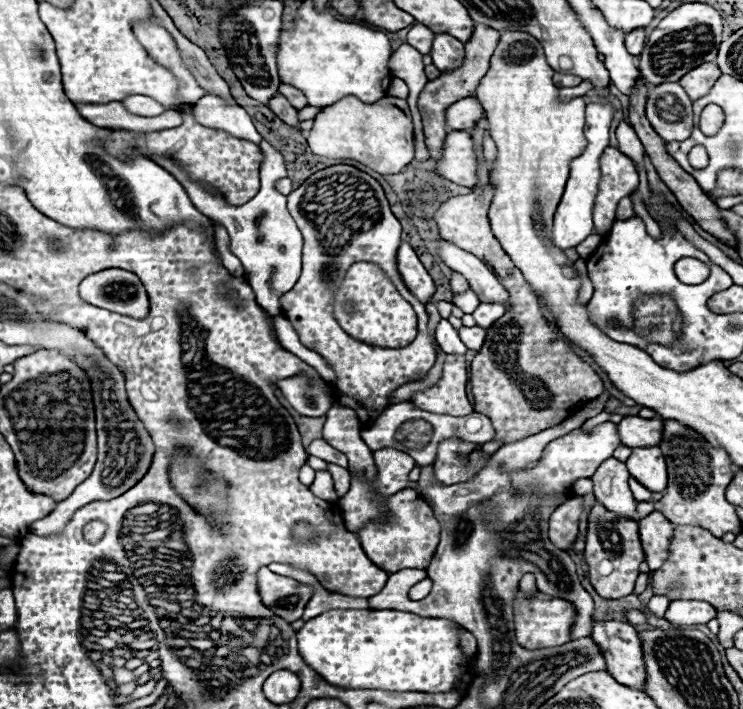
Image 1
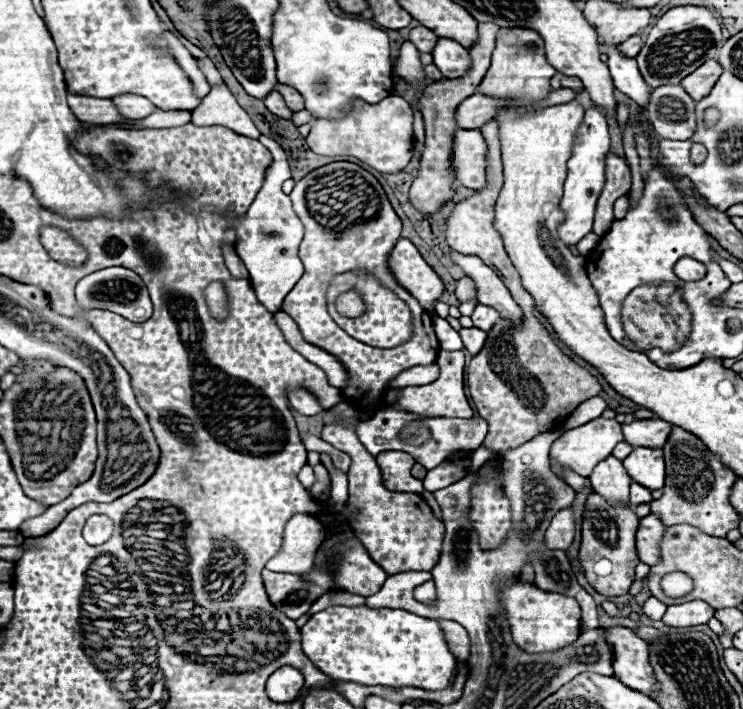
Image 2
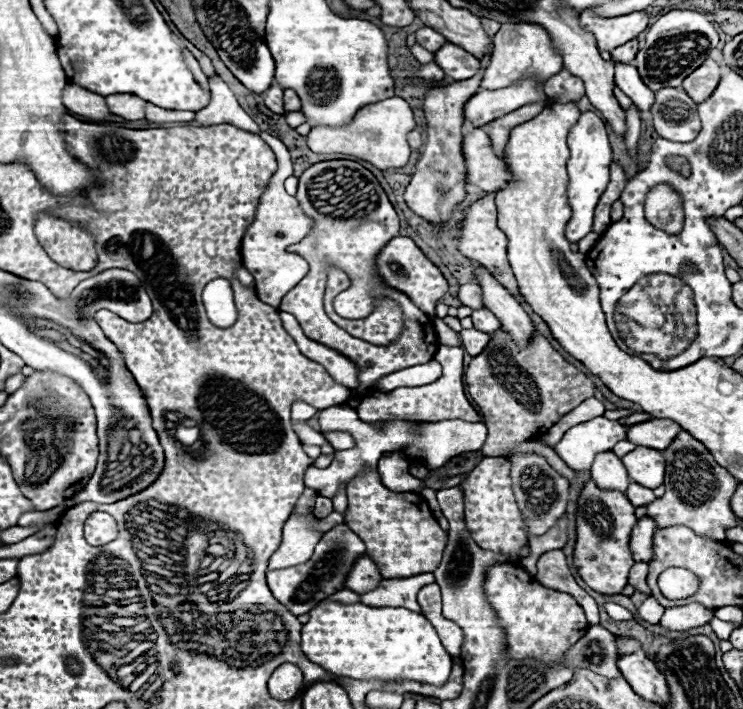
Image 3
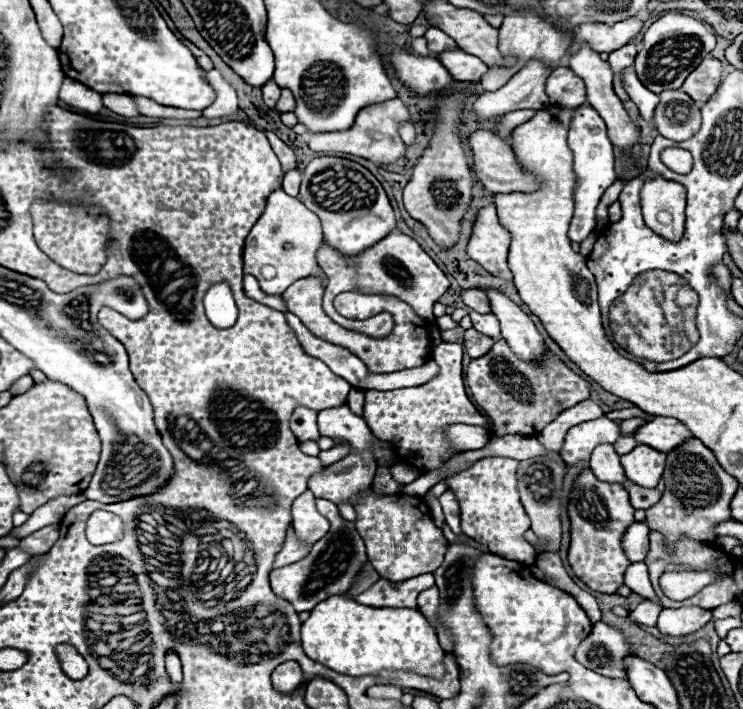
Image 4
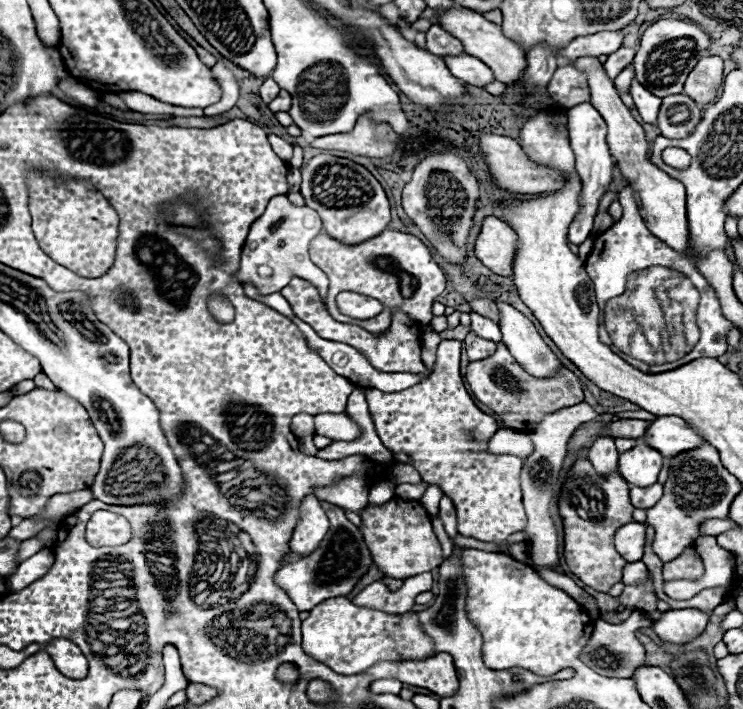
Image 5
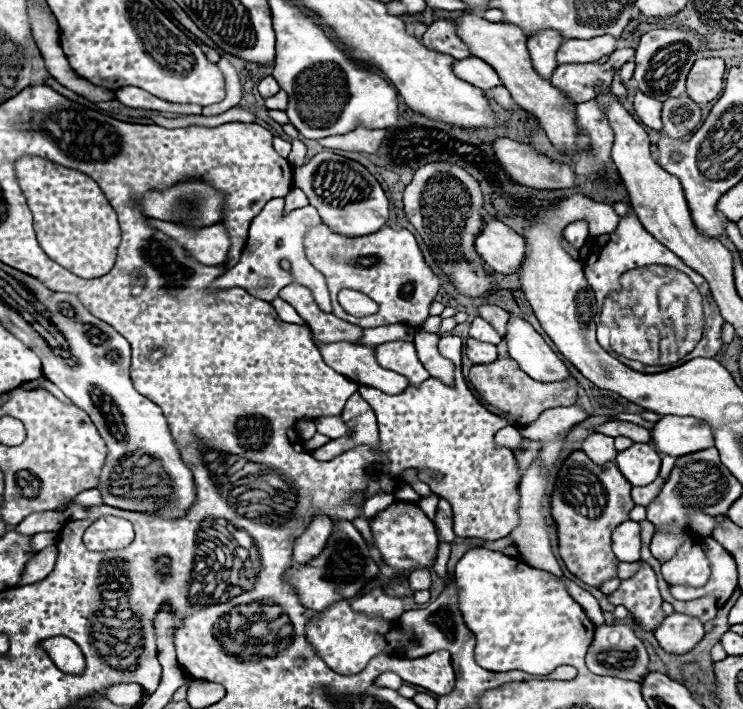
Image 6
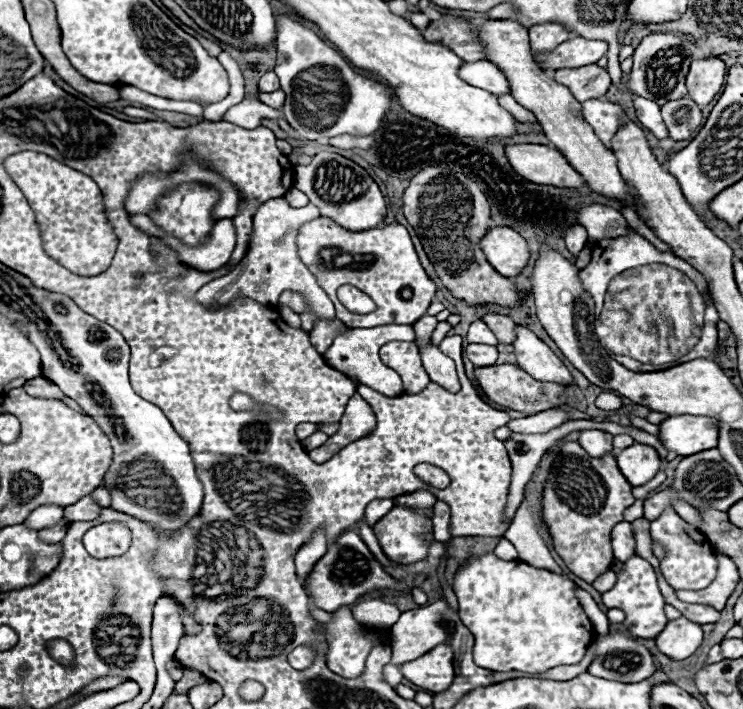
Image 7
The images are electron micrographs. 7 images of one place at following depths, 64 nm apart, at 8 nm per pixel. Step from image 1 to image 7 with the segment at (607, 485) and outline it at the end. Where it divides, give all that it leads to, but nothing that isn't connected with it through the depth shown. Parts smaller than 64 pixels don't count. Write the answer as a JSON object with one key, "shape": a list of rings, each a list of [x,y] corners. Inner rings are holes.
{"shape":[[[582,430],[578,442],[592,458],[600,458],[612,452],[612,436],[602,430]]]}

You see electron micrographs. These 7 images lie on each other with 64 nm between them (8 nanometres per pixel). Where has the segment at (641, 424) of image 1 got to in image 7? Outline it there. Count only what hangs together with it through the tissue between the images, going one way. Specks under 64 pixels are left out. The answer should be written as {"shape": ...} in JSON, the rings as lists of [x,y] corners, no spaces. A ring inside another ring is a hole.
{"shape":[[[668,416],[658,428],[662,446],[678,456],[692,456],[718,444],[716,420],[706,416]]]}

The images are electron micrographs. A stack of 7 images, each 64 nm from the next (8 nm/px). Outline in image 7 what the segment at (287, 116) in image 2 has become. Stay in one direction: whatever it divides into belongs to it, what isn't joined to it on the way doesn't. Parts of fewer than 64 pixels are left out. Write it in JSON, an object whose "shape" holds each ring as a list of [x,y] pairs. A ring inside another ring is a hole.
{"shape":[[[266,72],[266,74],[260,78],[258,88],[260,88],[262,92],[276,92],[276,90],[280,90],[280,84],[278,84],[276,74],[274,74],[274,72]]]}

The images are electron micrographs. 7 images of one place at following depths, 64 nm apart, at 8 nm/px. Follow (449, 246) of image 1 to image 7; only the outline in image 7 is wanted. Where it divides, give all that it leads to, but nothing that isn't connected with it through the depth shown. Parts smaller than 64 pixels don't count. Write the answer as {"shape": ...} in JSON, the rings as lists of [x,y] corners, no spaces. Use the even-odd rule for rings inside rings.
{"shape":[[[516,326],[516,340],[512,342],[516,362],[532,378],[556,384],[572,384],[572,374],[560,358],[526,326]]]}

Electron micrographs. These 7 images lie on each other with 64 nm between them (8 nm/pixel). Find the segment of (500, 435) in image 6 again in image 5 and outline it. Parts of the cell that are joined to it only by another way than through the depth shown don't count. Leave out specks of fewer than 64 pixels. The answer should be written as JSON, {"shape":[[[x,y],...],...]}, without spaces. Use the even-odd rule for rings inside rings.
{"shape":[[[500,428],[488,442],[490,454],[512,454],[518,458],[528,458],[534,452],[534,444],[526,432],[516,432]]]}

